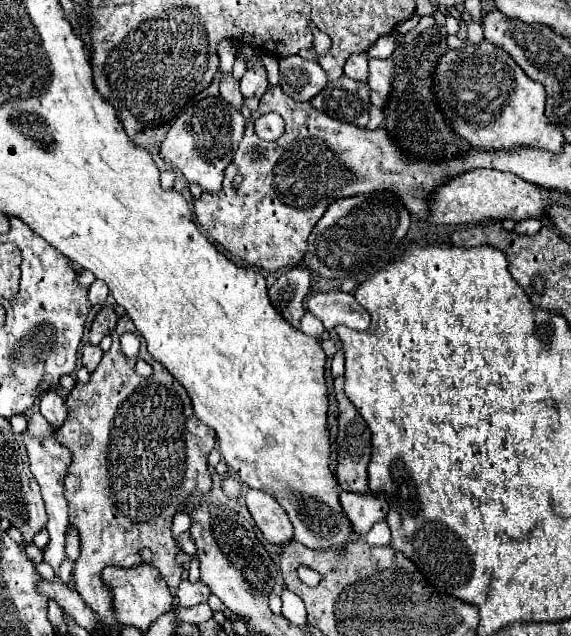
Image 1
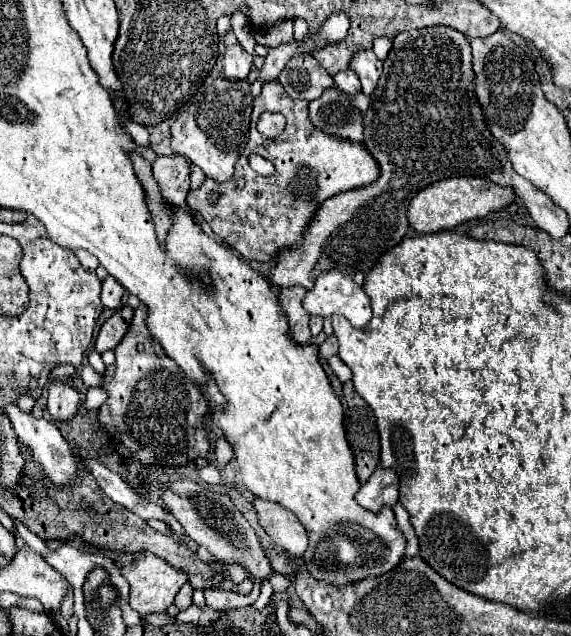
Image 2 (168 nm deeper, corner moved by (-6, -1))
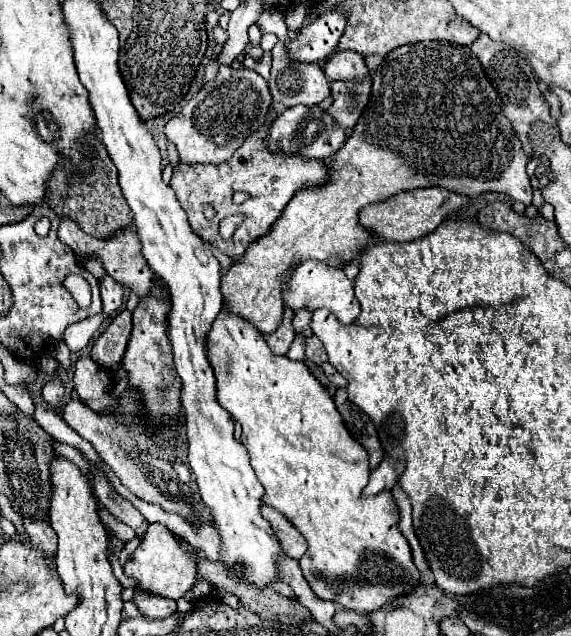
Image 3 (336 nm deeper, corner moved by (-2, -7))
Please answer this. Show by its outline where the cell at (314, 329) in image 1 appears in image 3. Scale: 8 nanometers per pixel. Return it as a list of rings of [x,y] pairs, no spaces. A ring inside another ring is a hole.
[[[295,310],[291,322],[293,322],[293,328],[295,328],[297,334],[303,332],[303,328],[309,326],[309,318],[311,318],[311,312],[309,310]]]

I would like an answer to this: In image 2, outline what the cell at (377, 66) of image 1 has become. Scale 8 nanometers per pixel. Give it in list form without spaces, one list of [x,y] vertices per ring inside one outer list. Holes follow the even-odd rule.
[[[363,50],[363,52],[357,52],[357,54],[355,54],[351,68],[359,74],[363,94],[371,96],[371,94],[375,92],[377,80],[381,78],[383,62],[373,54],[373,50]]]

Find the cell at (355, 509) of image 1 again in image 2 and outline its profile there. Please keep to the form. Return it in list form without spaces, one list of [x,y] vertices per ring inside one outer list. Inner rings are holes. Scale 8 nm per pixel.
[[[377,468],[373,476],[359,488],[355,500],[369,512],[379,512],[381,508],[393,508],[399,500],[399,478],[393,470]]]

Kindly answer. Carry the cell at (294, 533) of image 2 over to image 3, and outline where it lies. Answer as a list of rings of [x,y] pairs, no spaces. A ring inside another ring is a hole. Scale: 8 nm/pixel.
[[[263,506],[261,514],[263,514],[265,520],[269,520],[271,528],[275,530],[275,534],[277,534],[277,538],[279,538],[283,550],[285,550],[285,554],[289,558],[299,560],[307,550],[307,540],[299,534],[299,530],[281,512],[277,512],[271,506]]]

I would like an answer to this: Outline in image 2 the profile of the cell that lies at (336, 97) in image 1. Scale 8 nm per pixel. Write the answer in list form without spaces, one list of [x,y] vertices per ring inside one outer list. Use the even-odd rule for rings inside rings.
[[[333,86],[321,98],[309,102],[309,118],[311,118],[313,126],[323,132],[329,132],[333,136],[341,136],[341,138],[347,138],[353,142],[363,140],[363,112],[351,104],[351,96],[347,92],[343,92],[341,88]]]

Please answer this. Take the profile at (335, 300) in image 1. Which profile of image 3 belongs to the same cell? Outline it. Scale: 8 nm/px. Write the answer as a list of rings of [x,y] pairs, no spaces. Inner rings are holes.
[[[303,260],[289,276],[289,280],[283,286],[283,302],[285,306],[293,310],[317,310],[327,308],[331,310],[341,324],[355,322],[357,314],[361,312],[361,306],[353,294],[353,282],[343,274],[341,268],[331,268],[319,260]]]

